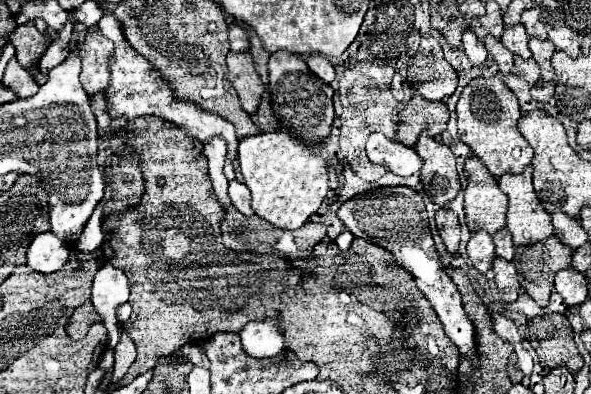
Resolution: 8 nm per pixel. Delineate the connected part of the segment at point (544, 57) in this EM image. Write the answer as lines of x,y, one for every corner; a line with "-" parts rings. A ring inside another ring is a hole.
531,39
529,41
529,49
531,49
531,53
533,53
533,59
539,63
539,67
541,67
541,77
545,79
545,81
551,81
553,79
553,67
551,67
551,57
553,57
553,51
555,51
555,45
549,41
549,39
545,39
545,41
541,41
541,39

